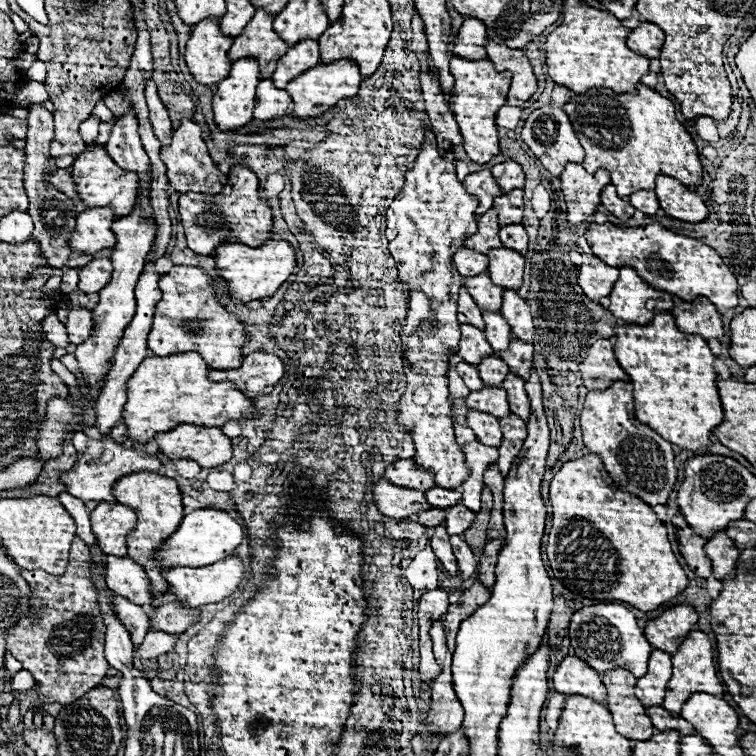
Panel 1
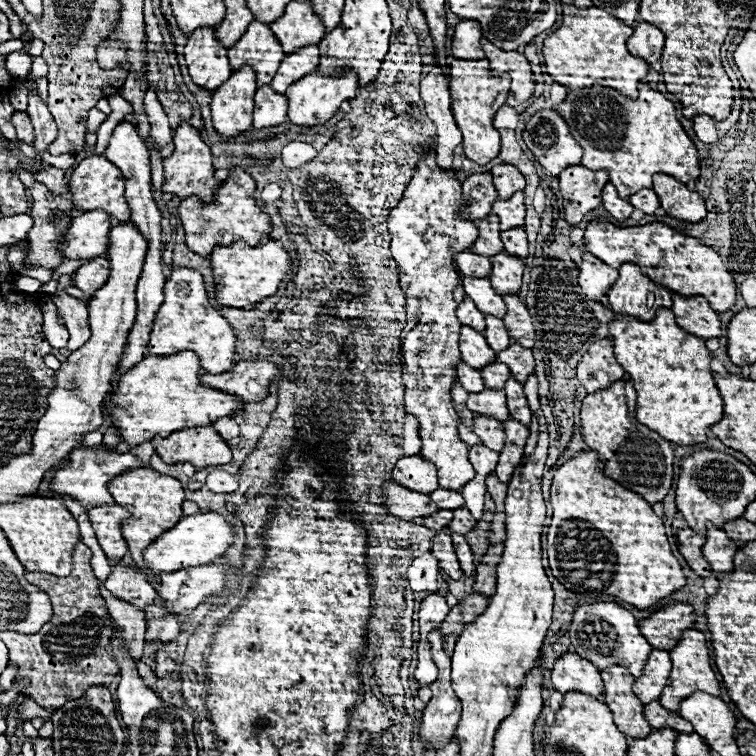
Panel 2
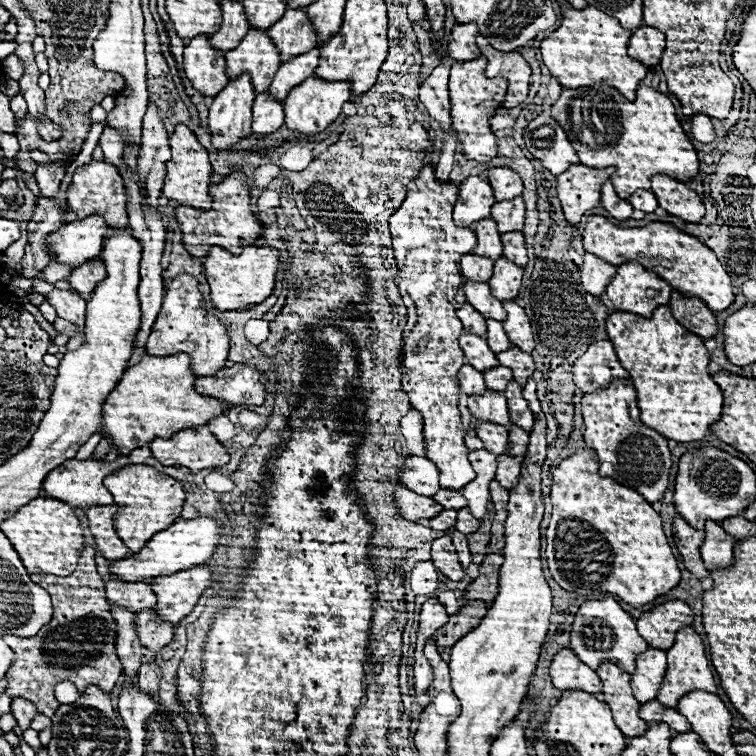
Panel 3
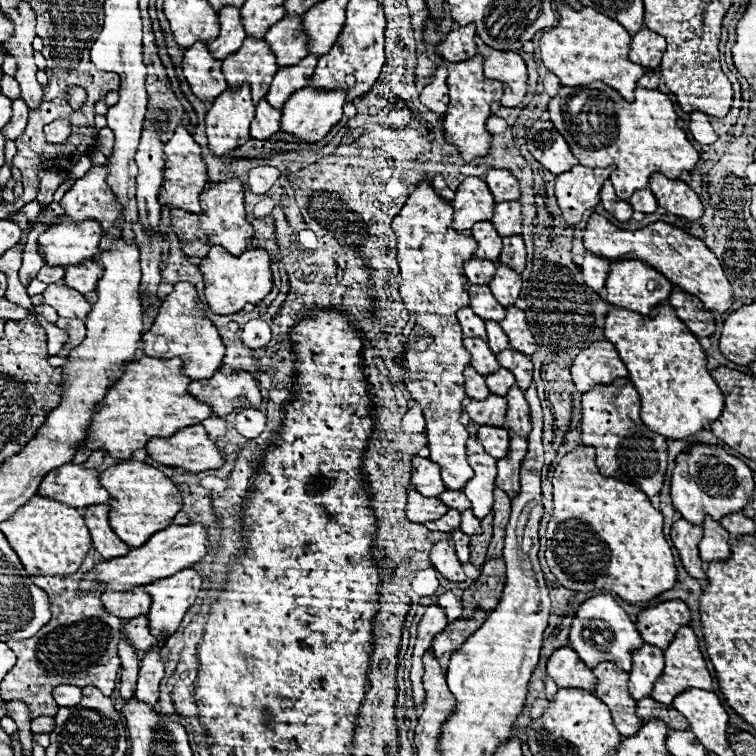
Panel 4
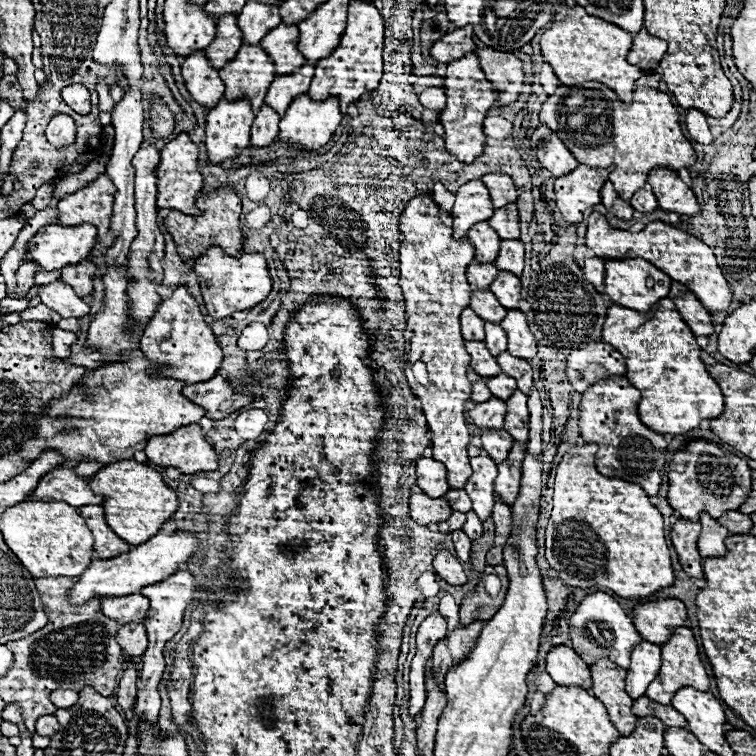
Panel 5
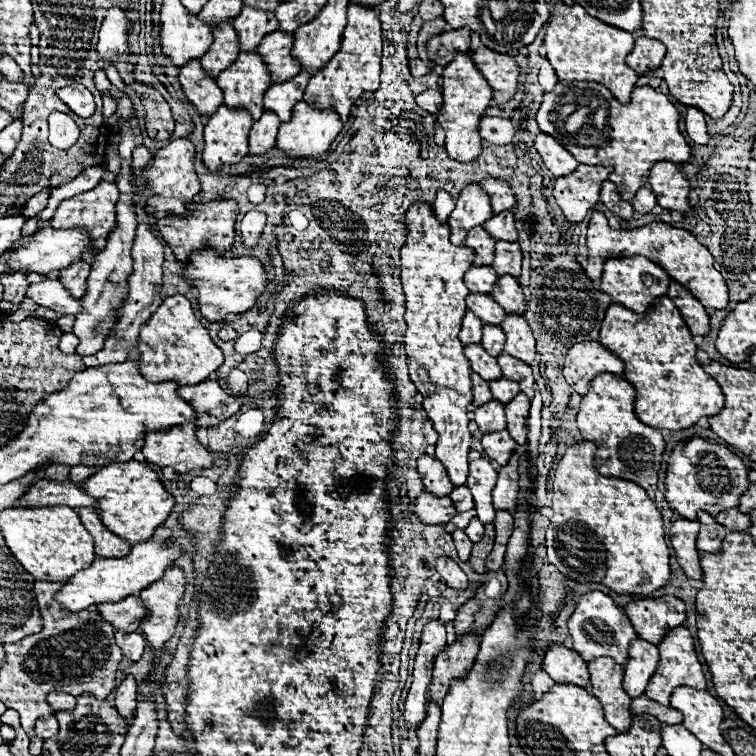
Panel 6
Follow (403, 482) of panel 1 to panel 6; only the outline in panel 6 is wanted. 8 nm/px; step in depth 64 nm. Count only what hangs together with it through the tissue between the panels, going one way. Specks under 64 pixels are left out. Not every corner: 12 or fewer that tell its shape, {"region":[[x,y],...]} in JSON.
{"region":[[424,454],[418,460],[426,492],[448,496],[454,484],[444,464]]}

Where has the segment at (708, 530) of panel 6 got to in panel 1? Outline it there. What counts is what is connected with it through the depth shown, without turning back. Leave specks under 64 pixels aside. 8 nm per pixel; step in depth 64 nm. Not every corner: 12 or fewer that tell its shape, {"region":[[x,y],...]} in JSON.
{"region":[[724,532],[704,544],[718,580],[736,574],[740,550]]}

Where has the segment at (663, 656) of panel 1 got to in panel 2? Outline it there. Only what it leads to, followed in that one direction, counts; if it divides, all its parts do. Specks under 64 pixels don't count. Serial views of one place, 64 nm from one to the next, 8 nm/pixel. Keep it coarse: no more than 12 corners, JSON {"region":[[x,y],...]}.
{"region":[[652,650],[632,690],[650,704],[670,674],[666,650]]}

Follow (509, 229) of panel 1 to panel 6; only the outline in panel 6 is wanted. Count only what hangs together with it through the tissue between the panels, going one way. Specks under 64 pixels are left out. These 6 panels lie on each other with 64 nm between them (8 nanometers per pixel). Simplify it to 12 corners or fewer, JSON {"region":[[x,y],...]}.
{"region":[[496,242],[498,276],[520,276],[518,244]]}

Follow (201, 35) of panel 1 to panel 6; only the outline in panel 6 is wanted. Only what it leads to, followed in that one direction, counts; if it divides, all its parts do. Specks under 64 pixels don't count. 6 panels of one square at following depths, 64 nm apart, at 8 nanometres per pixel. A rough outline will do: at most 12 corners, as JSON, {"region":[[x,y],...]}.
{"region":[[200,60],[180,68],[180,86],[202,116],[222,104],[222,90]]}

